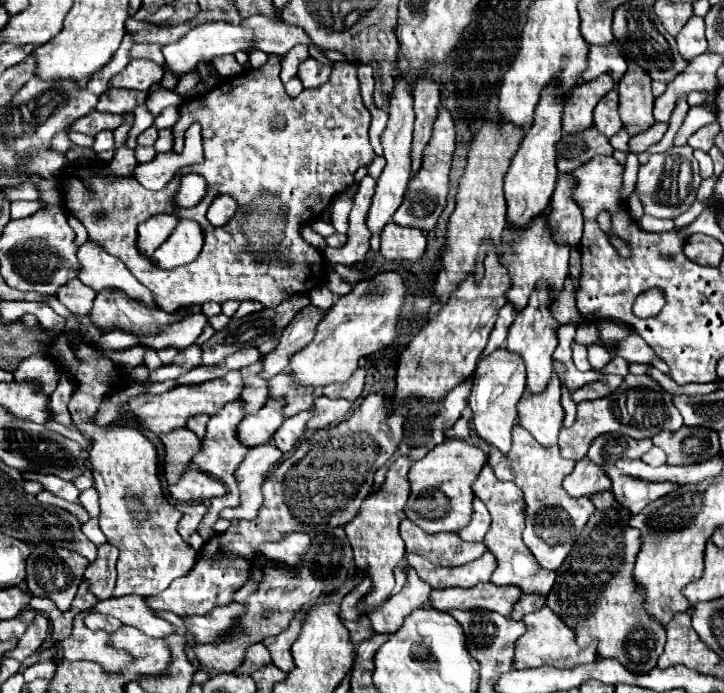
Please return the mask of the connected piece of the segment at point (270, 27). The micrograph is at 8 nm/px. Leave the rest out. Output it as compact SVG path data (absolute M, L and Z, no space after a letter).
M247 17L245 21L241 21L241 27L253 29L255 37L253 37L253 47L255 49L263 49L263 53L267 55L285 55L293 45L303 43L303 45L311 45L311 39L307 37L307 33L297 27L297 25L289 25L279 21L267 21L267 17Z

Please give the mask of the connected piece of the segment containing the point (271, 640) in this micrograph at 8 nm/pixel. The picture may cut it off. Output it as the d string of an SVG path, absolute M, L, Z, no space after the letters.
M293 619L289 629L285 629L283 633L275 635L275 637L267 637L263 641L263 645L269 649L273 663L283 669L285 673L289 673L293 669L293 657L291 657L291 645L295 643L295 639L299 637L301 631L301 621Z

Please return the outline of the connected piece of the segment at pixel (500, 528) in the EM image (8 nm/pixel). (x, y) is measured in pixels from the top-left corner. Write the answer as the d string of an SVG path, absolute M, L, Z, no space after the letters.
M485 465L483 471L479 473L477 481L473 483L473 491L475 497L479 497L489 513L491 513L491 529L485 537L485 545L487 549L497 557L497 569L491 575L491 583L495 585L515 585L519 587L523 593L539 593L543 597L549 595L553 583L555 583L555 573L543 569L533 553L529 551L529 547L523 543L523 529L525 529L525 501L523 501L523 493L515 483L503 483L499 481L493 473L491 467Z

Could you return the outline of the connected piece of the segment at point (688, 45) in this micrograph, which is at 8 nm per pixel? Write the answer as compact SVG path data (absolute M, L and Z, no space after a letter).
M691 17L685 27L679 31L677 49L683 57L697 57L707 51L707 39L705 39L705 23L703 17Z

